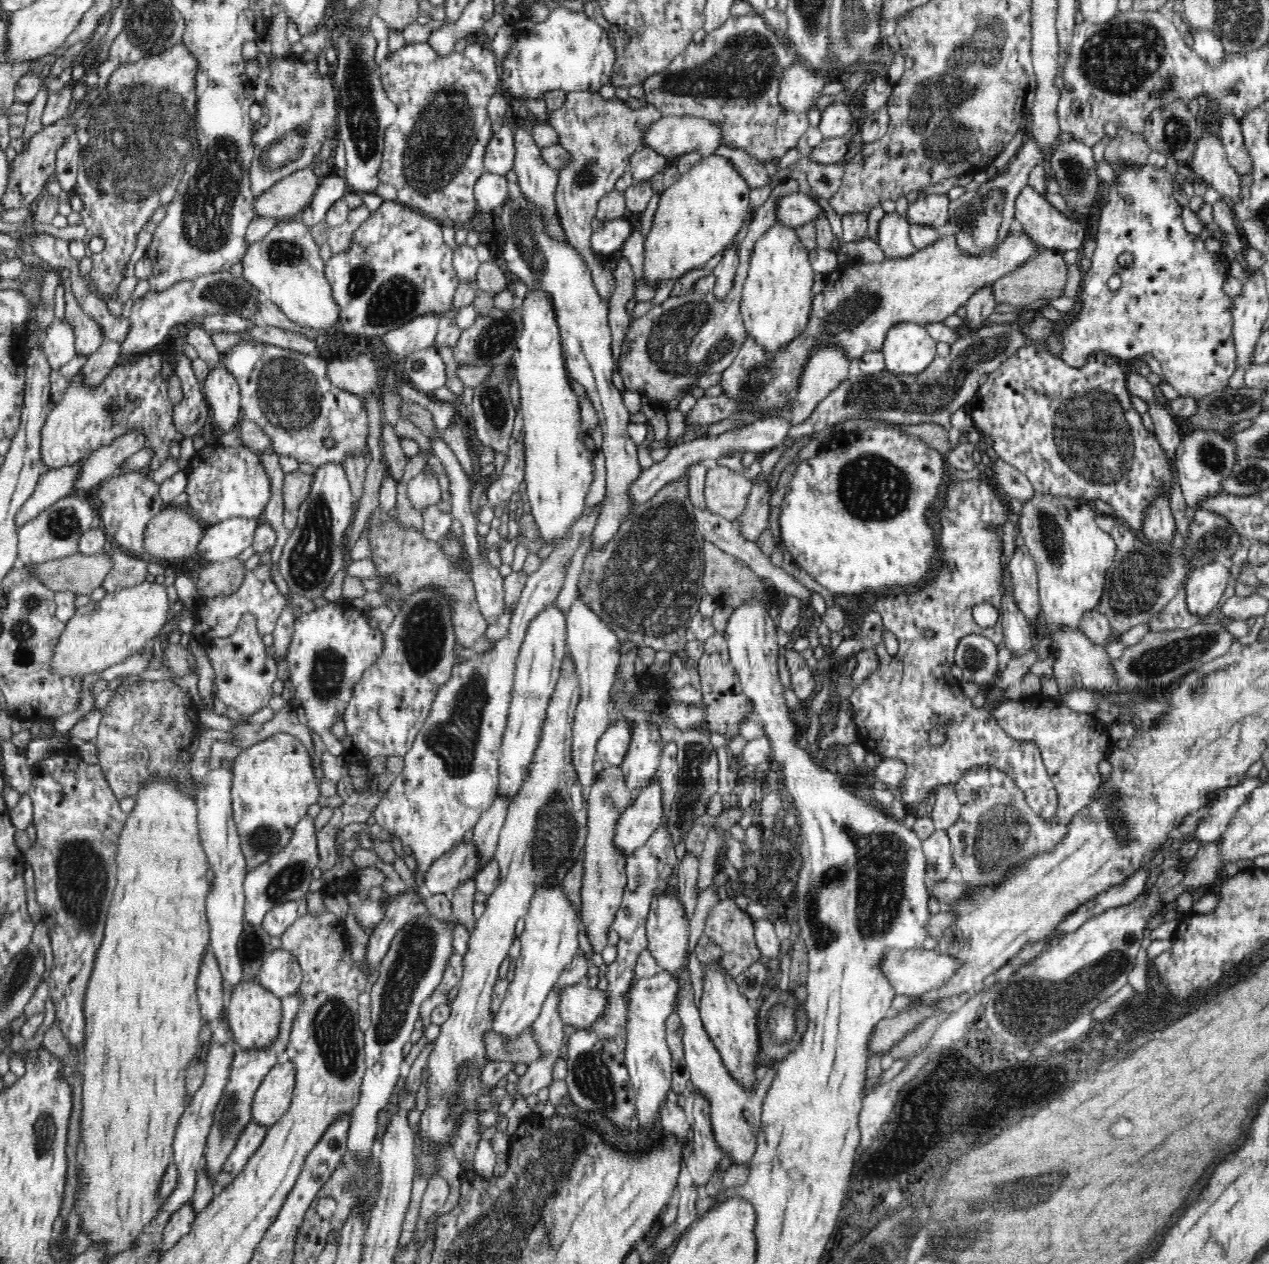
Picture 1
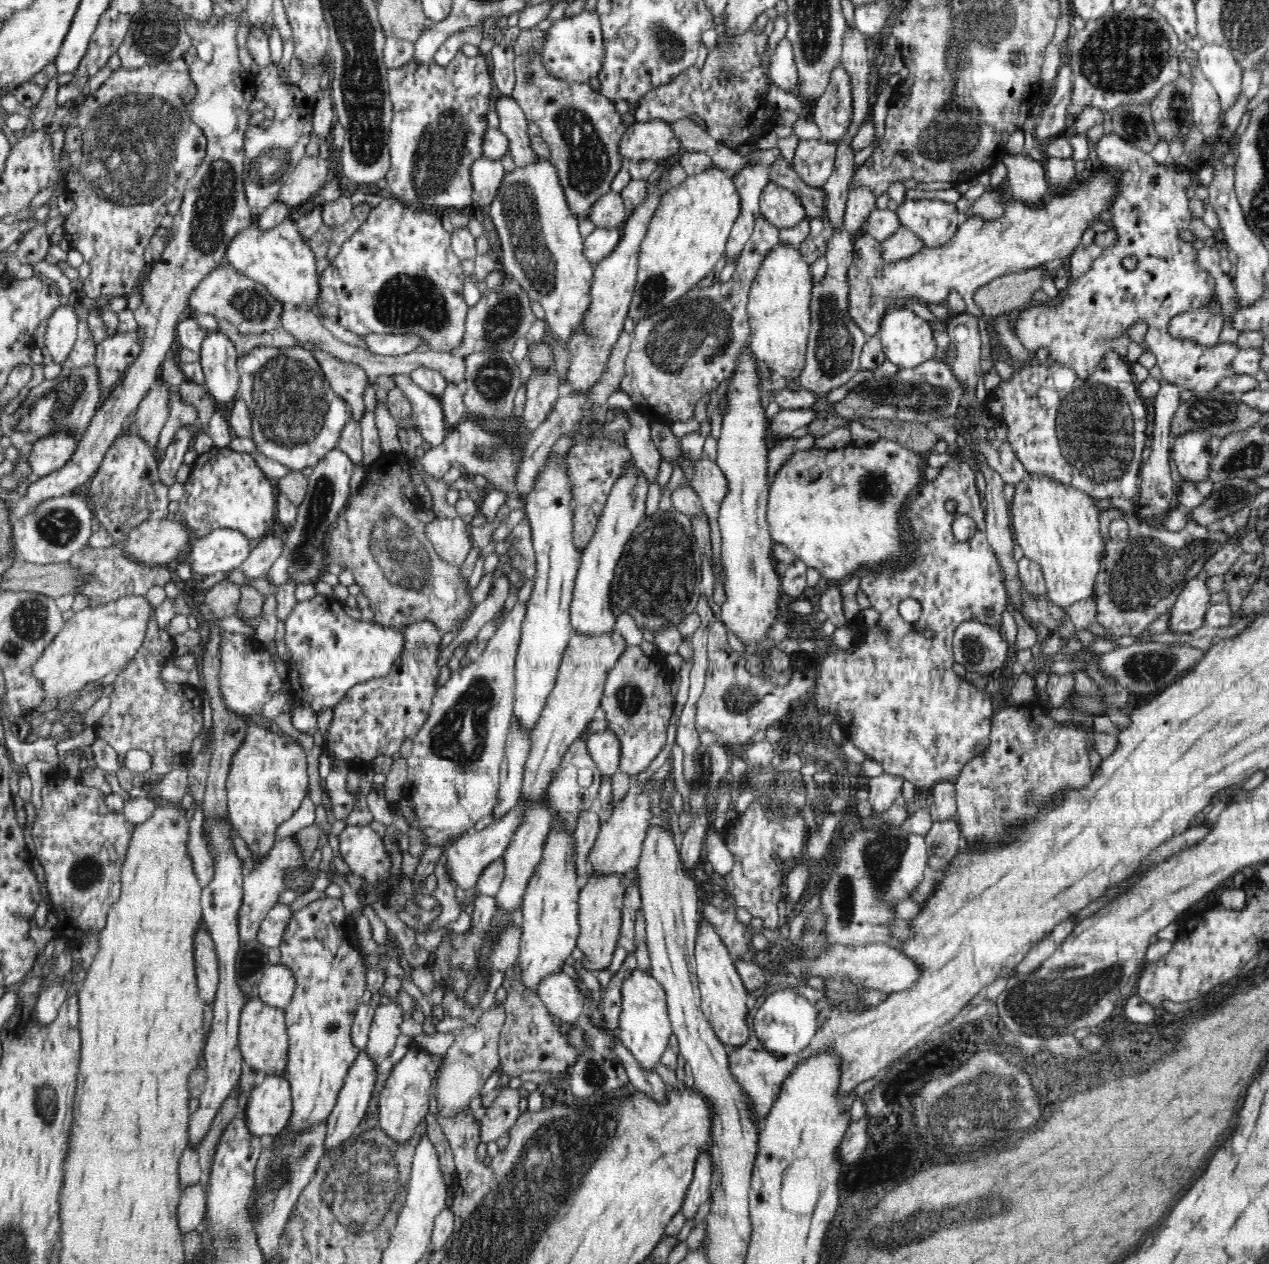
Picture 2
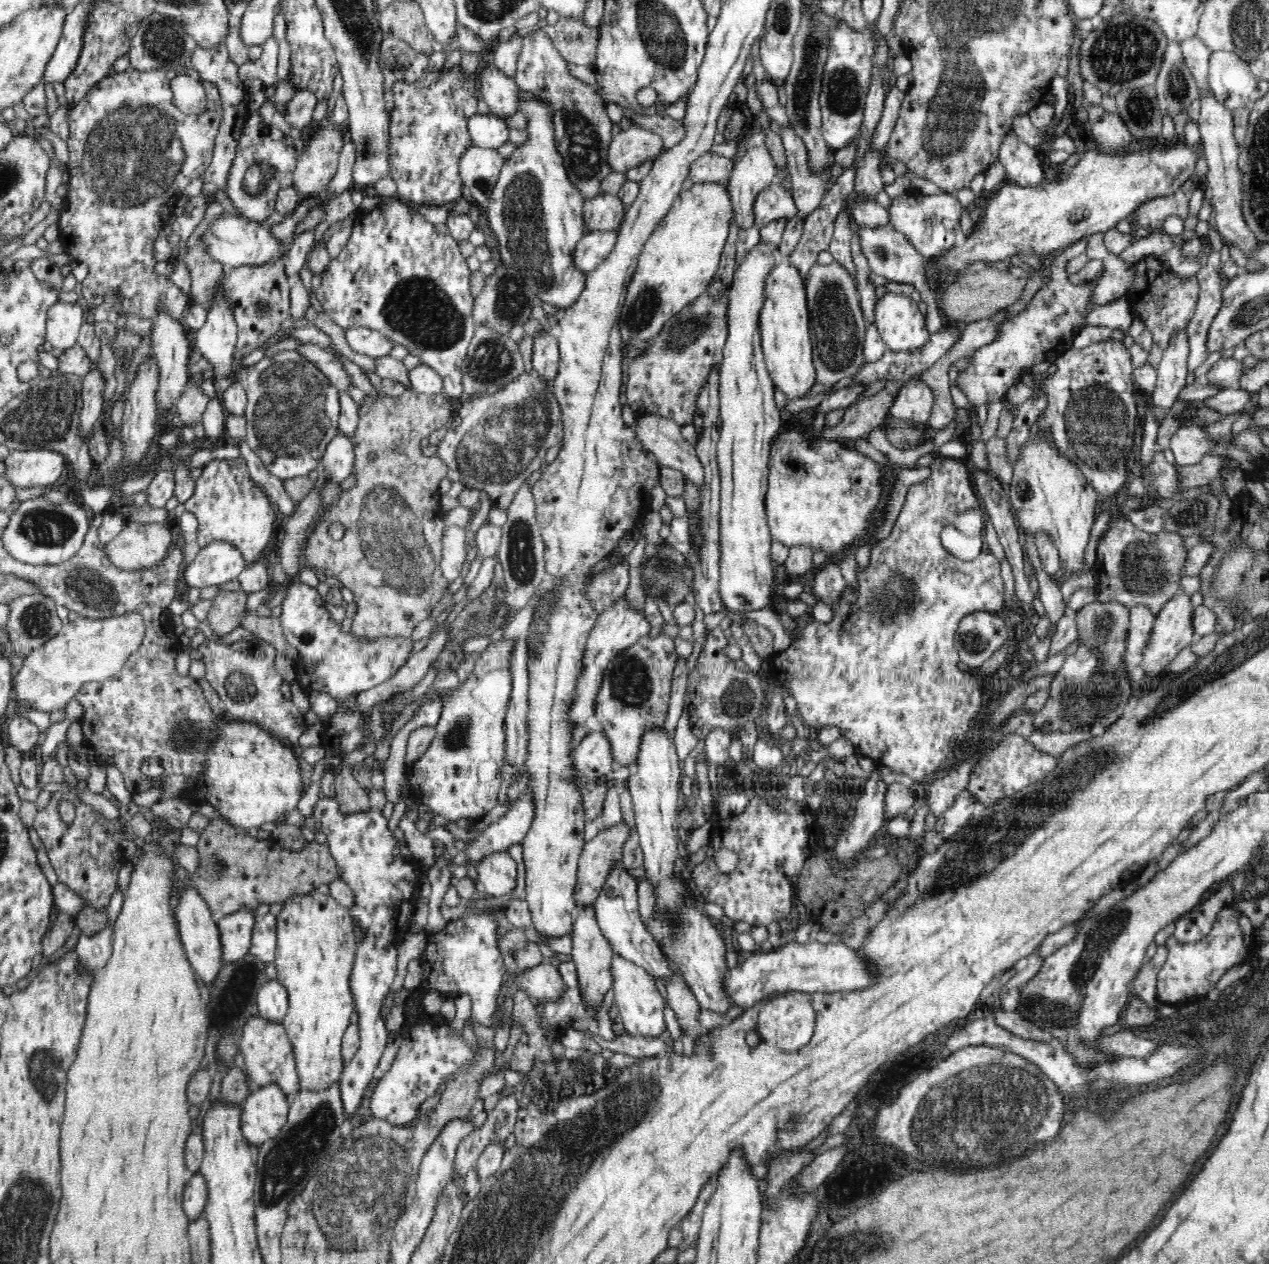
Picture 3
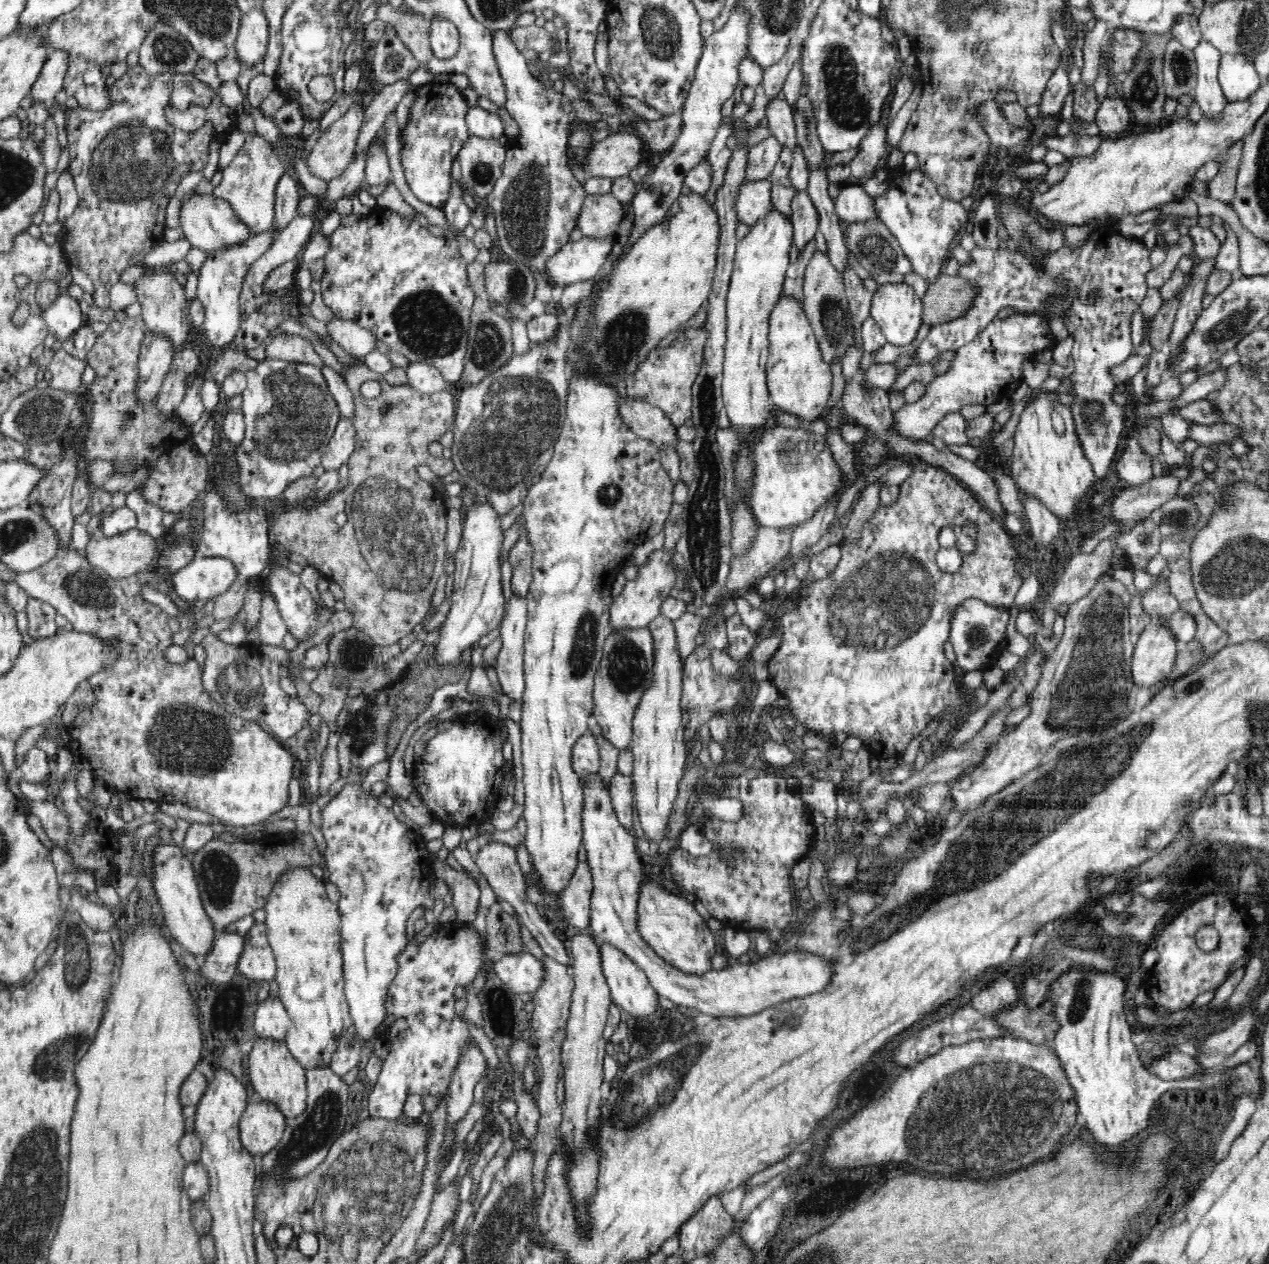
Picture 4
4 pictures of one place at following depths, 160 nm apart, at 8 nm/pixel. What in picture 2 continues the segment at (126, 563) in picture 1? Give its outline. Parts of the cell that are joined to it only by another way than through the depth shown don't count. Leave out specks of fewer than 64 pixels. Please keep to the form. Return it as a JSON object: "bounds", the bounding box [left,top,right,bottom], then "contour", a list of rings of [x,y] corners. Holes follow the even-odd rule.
{"bounds":[68,545,170,607],"contour":[[[112,545],[107,548],[85,547],[68,560],[72,567],[78,567],[86,582],[80,586],[80,594],[90,599],[90,607],[104,606],[110,602],[116,602],[124,596],[146,596],[148,589],[153,585],[165,586],[170,582],[170,570],[168,565],[150,565],[137,563],[126,554],[120,545]]]}

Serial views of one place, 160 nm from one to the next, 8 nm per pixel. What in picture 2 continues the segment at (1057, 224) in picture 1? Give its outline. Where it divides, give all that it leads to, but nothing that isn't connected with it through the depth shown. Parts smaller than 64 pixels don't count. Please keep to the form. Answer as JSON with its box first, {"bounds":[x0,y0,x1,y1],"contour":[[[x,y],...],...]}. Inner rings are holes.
{"bounds":[1002,153,1049,206],"contour":[[[1007,153],[1002,162],[1007,168],[1005,185],[1013,198],[1030,206],[1040,206],[1048,198],[1049,182],[1039,160],[1034,160],[1029,154]]]}

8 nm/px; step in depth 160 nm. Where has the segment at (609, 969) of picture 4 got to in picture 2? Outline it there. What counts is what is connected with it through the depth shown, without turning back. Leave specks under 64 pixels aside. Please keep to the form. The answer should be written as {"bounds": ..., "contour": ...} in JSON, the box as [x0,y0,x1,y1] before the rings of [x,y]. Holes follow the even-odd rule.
{"bounds":[619,969,671,1073],"contour":[[[635,969],[622,986],[621,1014],[619,1019],[619,1040],[635,1056],[638,1064],[656,1073],[656,1066],[671,1037],[671,1021],[667,1014],[667,997],[660,982],[650,972]]]}

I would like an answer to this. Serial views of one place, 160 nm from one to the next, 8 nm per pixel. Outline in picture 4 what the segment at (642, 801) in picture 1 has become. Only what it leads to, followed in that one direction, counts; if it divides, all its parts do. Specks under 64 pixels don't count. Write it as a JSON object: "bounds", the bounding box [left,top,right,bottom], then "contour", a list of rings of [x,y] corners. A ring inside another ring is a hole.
{"bounds":[560,861,592,930],"contour":[[[586,861],[577,864],[568,886],[560,894],[564,922],[585,930],[591,921],[592,869]]]}

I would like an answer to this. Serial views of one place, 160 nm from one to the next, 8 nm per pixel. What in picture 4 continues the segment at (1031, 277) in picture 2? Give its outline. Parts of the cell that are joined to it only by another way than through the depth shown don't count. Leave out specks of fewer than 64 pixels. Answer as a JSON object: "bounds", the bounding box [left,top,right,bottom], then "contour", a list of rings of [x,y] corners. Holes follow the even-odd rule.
{"bounds":[922,274,978,327],"contour":[[[940,274],[928,284],[922,299],[922,324],[932,327],[960,318],[966,310],[970,310],[976,290],[978,287],[958,274]]]}

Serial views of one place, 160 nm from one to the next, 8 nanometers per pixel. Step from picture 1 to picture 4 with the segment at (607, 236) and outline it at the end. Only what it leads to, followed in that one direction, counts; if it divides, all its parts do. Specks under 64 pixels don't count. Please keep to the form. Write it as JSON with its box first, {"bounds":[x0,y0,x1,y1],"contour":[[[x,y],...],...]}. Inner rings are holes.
{"bounds":[546,237,613,288],"contour":[[[582,237],[562,246],[547,263],[546,281],[565,288],[572,282],[584,282],[600,272],[612,252],[613,238]]]}

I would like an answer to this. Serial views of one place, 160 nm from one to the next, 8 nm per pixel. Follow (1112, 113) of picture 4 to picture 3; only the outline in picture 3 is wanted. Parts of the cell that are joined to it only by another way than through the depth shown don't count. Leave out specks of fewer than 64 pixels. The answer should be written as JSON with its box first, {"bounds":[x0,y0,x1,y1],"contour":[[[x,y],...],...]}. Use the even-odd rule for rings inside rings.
{"bounds":[1091,112,1133,153],"contour":[[[1118,112],[1106,114],[1103,118],[1094,124],[1091,128],[1092,136],[1102,148],[1102,152],[1122,153],[1128,150],[1128,144],[1132,142],[1133,137]]]}

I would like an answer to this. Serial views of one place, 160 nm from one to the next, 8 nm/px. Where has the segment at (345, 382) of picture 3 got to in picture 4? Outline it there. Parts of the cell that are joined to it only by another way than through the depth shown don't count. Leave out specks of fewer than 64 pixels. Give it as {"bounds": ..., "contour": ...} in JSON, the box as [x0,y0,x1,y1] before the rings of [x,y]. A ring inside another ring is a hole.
{"bounds":[264,333,324,368],"contour":[[[277,333],[273,335],[270,344],[264,346],[265,356],[270,359],[280,359],[288,362],[313,364],[324,368],[322,358],[314,351],[314,347],[300,335]]]}

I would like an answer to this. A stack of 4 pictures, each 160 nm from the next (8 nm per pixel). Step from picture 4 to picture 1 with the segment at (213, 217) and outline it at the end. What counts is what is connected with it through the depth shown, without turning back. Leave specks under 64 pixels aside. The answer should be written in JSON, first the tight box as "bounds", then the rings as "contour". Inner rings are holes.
{"bounds":[241,221,340,333],"contour":[[[302,221],[276,223],[262,240],[247,245],[241,263],[244,268],[242,277],[292,322],[316,332],[334,329],[335,333],[339,330],[340,307],[332,297],[330,283],[324,275],[325,263],[320,257],[318,244],[310,233],[310,227]]]}

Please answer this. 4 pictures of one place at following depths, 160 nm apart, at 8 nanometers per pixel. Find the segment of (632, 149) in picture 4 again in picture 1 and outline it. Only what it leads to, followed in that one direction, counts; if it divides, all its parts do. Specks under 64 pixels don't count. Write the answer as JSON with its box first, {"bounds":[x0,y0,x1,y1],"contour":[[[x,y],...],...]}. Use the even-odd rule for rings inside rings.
{"bounds":[644,115,722,158],"contour":[[[671,115],[661,117],[649,127],[644,145],[666,158],[690,153],[706,157],[714,155],[722,136],[722,130],[704,118]]]}

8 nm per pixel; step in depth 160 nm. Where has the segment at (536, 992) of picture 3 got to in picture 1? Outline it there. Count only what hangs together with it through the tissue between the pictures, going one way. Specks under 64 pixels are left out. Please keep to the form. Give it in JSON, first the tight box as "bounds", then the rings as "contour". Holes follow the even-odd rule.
{"bounds":[559,982,609,1030],"contour":[[[581,982],[560,991],[559,1014],[564,1025],[584,1030],[603,1016],[608,1004],[609,997],[603,984],[590,988]]]}

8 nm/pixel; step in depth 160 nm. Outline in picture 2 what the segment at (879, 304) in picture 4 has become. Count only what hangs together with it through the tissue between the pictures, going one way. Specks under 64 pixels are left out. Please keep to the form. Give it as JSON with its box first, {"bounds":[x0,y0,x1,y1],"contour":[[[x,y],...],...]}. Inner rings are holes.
{"bounds":[878,306,940,369],"contour":[[[903,306],[888,308],[878,328],[878,337],[884,347],[885,358],[900,369],[914,368],[940,355],[932,333],[932,328],[923,318],[920,318],[920,315],[910,307],[903,308]]]}

